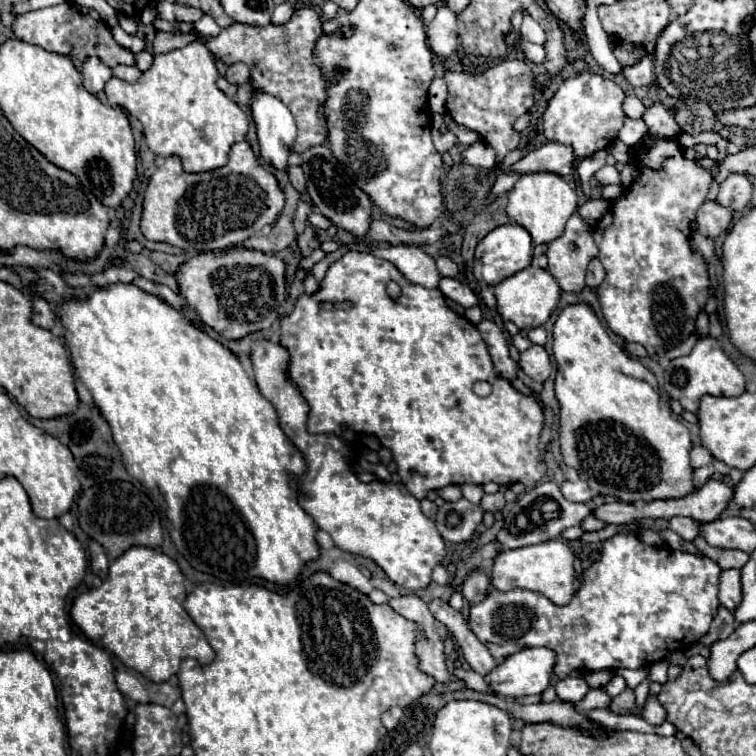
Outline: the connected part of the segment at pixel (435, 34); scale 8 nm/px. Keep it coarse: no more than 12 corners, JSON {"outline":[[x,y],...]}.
{"outline":[[439,9],[429,23],[431,51],[449,57],[459,45],[455,13]]}

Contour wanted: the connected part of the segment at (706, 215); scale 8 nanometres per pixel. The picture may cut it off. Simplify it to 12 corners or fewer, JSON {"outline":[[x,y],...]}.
{"outline":[[707,201],[697,211],[699,233],[713,237],[729,229],[733,211]]}

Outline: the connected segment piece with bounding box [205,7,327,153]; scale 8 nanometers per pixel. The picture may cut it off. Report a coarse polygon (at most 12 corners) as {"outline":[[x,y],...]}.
{"outline":[[321,19],[233,23],[205,45],[243,61],[253,87],[285,103],[293,153],[323,145],[327,81],[313,59]]}

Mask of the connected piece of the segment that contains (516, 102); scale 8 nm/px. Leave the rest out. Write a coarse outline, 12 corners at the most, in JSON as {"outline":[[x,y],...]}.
{"outline":[[527,61],[447,71],[447,111],[501,163],[533,105]]}

